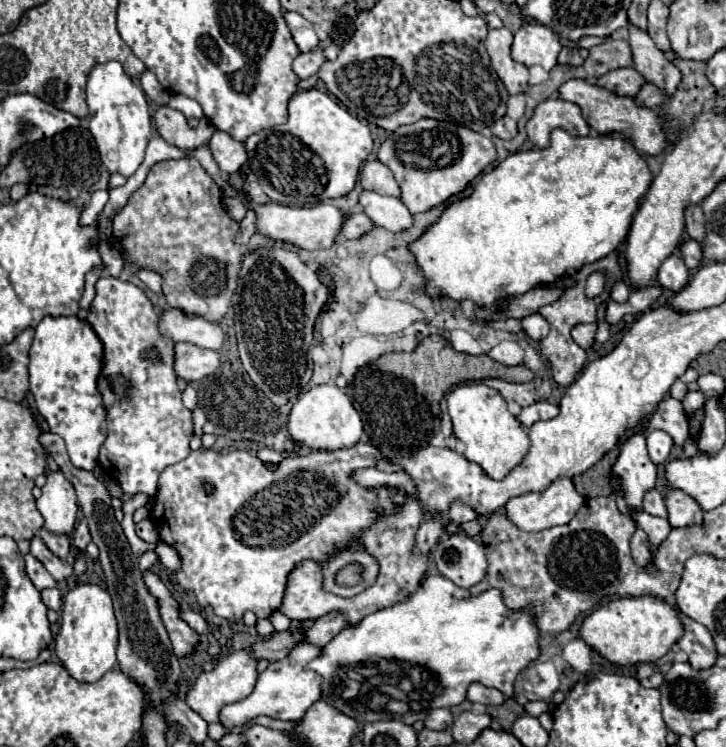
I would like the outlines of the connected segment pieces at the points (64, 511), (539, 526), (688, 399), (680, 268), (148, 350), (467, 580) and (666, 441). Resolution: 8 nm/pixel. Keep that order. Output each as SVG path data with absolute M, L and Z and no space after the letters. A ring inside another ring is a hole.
M56 471L48 473L42 495L36 499L36 507L44 517L44 527L54 535L68 535L74 529L78 501L72 485Z
M558 479L546 491L528 493L528 495L520 495L520 497L510 499L504 505L504 513L506 513L508 521L512 521L518 529L536 533L536 531L550 529L554 525L566 525L574 517L576 509L580 509L580 505L584 505L584 501L586 499L574 489L572 479Z
M690 391L686 397L684 397L684 411L692 417L702 405L704 405L704 401L706 401L706 397L700 393L700 391Z
M670 255L660 265L660 271L658 271L658 283L660 283L660 287L678 293L680 289L684 289L684 285L688 285L688 279L690 279L690 273L688 273L682 257Z
M104 275L96 283L96 297L90 305L88 323L104 343L104 369L98 379L98 389L108 409L108 437L100 449L98 463L106 475L120 483L122 491L128 495L144 493L154 495L158 491L160 473L174 463L180 463L190 453L192 437L192 413L182 405L182 395L176 385L174 375L174 341L158 331L158 315L152 309L146 293L130 281L120 281L118 277ZM118 375L126 383L110 383L110 377Z
M464 533L442 537L434 549L434 561L446 579L456 583L458 587L472 587L484 579L486 573L486 555L484 545L474 541Z
M650 431L646 435L646 439L648 439L648 453L650 453L652 461L656 465L662 465L674 447L672 437L666 431Z

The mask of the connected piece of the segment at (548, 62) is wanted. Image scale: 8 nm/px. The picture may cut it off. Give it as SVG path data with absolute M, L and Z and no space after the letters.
M524 23L520 31L514 33L512 59L526 67L538 63L550 71L556 65L560 49L562 45L550 27L540 23Z

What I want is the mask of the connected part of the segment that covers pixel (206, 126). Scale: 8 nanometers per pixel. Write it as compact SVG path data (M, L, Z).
M168 105L154 109L152 123L154 123L158 135L166 143L170 143L178 149L196 149L202 143L206 143L212 137L212 133L216 131L208 119L200 119L198 127L190 129L186 123L186 117L180 111L170 109Z

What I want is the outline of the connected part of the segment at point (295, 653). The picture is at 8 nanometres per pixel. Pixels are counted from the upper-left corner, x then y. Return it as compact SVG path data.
M312 643L296 645L296 649L292 649L292 653L286 659L270 663L268 669L260 673L254 691L246 699L222 707L220 725L224 725L226 729L234 729L250 723L260 715L266 715L270 719L282 719L282 721L298 721L306 713L306 709L320 699L320 675L312 671L304 671L306 663L312 661L316 655L320 655L320 647Z

